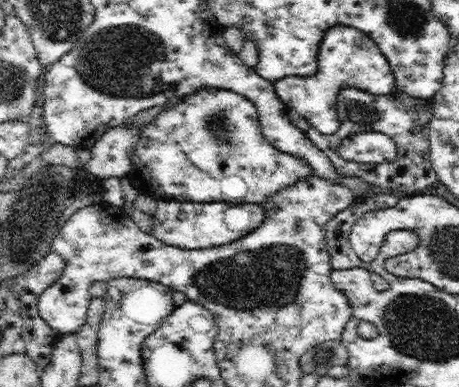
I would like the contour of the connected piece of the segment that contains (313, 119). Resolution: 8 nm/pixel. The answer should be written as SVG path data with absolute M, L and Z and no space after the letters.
M351 26L329 28L319 45L318 70L311 76L286 76L274 81L276 93L286 106L293 107L311 127L322 135L337 133L340 128L336 109L338 92L345 87L359 87L359 90L379 96L396 90L395 75L379 46L367 34Z

